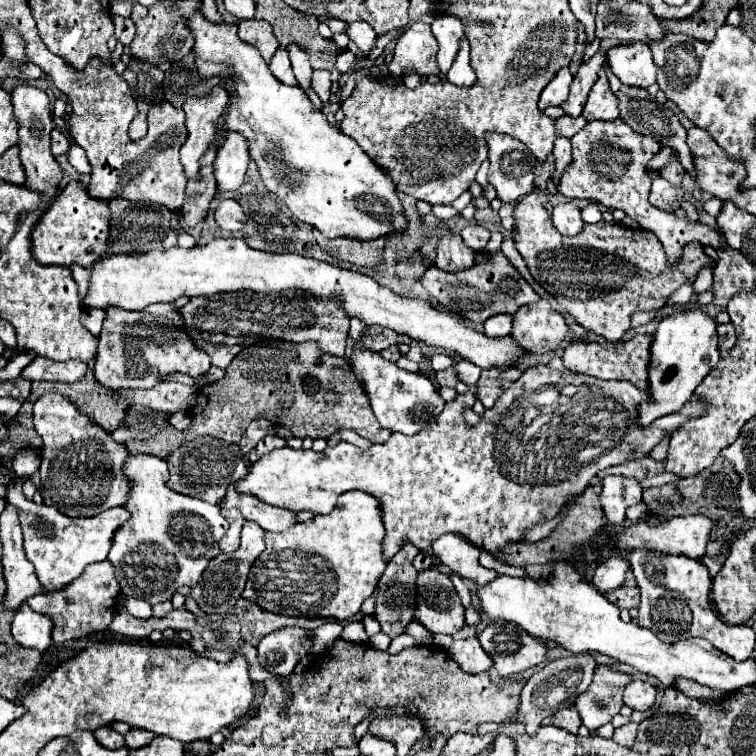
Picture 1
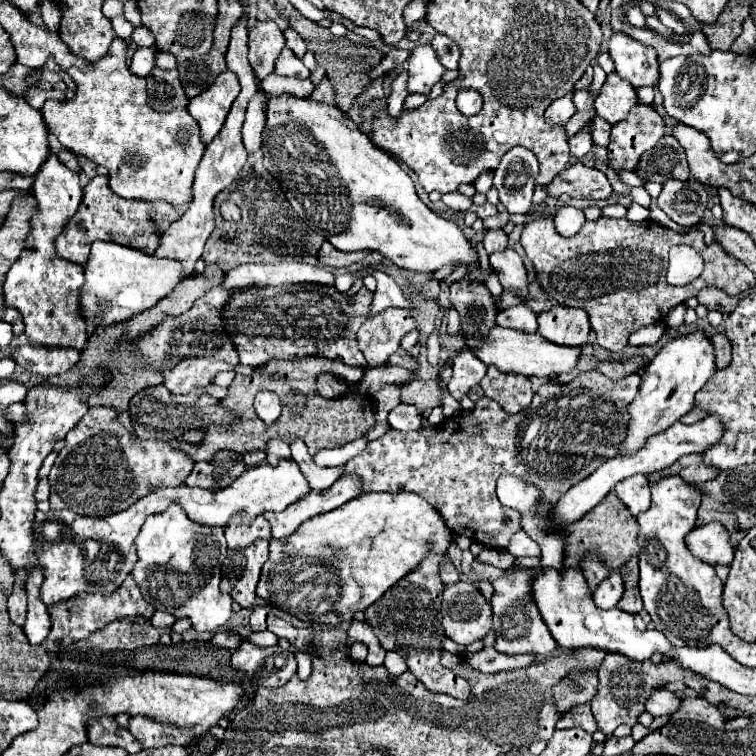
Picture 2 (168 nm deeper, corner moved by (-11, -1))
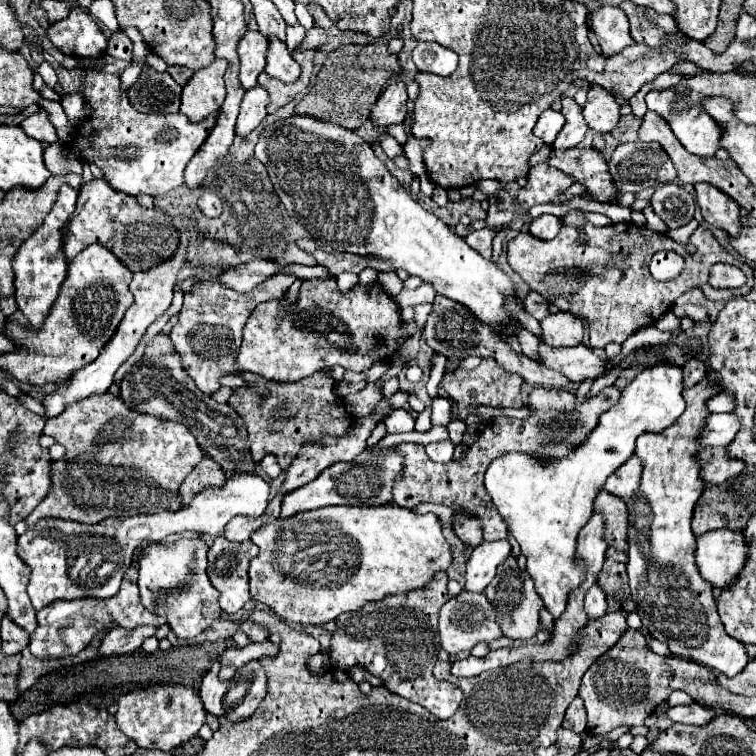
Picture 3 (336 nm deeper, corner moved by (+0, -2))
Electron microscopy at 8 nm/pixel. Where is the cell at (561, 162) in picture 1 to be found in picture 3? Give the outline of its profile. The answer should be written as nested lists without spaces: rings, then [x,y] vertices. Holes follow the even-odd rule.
[[[561,100],[563,102],[563,108],[561,108],[561,114],[565,116],[565,126],[563,130],[559,132],[557,140],[553,142],[555,148],[575,148],[583,138],[585,138],[585,132],[587,132],[587,124],[583,120],[583,108],[575,104],[575,100]]]

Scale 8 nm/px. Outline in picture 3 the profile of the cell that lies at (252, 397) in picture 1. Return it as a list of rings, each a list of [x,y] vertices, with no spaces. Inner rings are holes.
[[[321,372],[291,384],[259,386],[259,390],[235,390],[229,398],[229,406],[245,420],[251,440],[251,456],[255,462],[259,462],[265,454],[273,454],[279,466],[285,470],[303,444],[323,440],[325,436],[341,436],[351,426],[351,416],[333,390],[333,378]],[[259,390],[265,390],[267,396],[255,396]],[[257,398],[265,398],[265,402],[251,404]]]

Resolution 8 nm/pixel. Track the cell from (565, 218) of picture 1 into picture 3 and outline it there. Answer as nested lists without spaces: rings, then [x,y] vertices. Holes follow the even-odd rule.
[[[545,214],[529,224],[529,234],[533,234],[539,240],[553,240],[559,232],[559,226],[561,226],[561,218]]]

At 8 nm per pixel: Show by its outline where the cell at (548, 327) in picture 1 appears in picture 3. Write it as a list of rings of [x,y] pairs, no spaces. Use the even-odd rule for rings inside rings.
[[[571,312],[549,314],[545,320],[541,320],[541,328],[543,328],[545,344],[555,346],[555,348],[577,346],[581,344],[583,334],[585,334],[581,318],[573,316]]]

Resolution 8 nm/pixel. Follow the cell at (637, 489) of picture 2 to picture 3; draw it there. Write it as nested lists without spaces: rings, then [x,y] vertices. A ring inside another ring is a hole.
[[[633,454],[625,464],[621,464],[621,468],[617,468],[617,472],[613,472],[613,476],[607,478],[603,488],[623,500],[629,500],[639,488],[639,476],[641,476],[641,460]]]

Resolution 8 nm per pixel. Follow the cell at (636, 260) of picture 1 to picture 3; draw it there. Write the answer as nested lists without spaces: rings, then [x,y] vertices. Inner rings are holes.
[[[633,222],[611,224],[605,228],[587,223],[583,231],[589,236],[589,244],[577,242],[577,228],[572,225],[563,224],[555,239],[549,242],[537,240],[529,232],[521,232],[507,244],[507,262],[531,286],[531,290],[537,290],[549,304],[587,322],[591,348],[603,348],[609,342],[621,344],[639,328],[655,324],[667,310],[671,310],[685,290],[699,288],[711,300],[731,300],[735,296],[749,294],[753,288],[753,268],[725,252],[703,226],[693,232],[693,244],[697,248],[695,254],[687,254],[685,248],[673,242],[667,234],[653,232],[651,228],[637,226]],[[657,250],[671,250],[685,258],[685,268],[677,278],[665,282],[653,280],[649,262]],[[717,262],[737,264],[745,272],[747,284],[739,290],[711,288],[707,276],[709,268]]]

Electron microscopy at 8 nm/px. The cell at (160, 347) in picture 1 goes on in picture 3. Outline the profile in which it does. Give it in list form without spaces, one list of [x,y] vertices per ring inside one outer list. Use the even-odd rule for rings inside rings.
[[[279,270],[265,282],[257,284],[251,292],[239,294],[211,278],[199,284],[195,292],[185,296],[183,308],[179,312],[179,322],[171,332],[171,342],[175,350],[181,354],[185,370],[189,372],[189,376],[195,380],[197,388],[203,394],[207,396],[215,394],[219,390],[219,378],[227,374],[241,374],[241,370],[235,366],[235,360],[243,338],[243,324],[249,318],[249,312],[253,312],[253,308],[261,302],[283,296],[295,280],[297,280],[295,274]]]

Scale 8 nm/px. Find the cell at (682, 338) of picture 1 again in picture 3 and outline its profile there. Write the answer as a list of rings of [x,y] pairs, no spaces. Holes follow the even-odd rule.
[[[657,364],[657,366],[645,368],[621,392],[619,402],[609,412],[601,414],[599,424],[589,434],[589,438],[585,438],[581,446],[573,448],[561,460],[543,462],[531,454],[509,452],[489,464],[489,470],[485,474],[485,488],[491,494],[495,506],[499,508],[499,514],[507,522],[513,538],[519,542],[521,552],[527,556],[527,572],[533,576],[537,594],[541,596],[541,600],[545,602],[545,608],[551,612],[555,620],[563,614],[569,594],[585,582],[585,566],[581,560],[577,560],[577,534],[593,514],[593,500],[601,492],[607,476],[611,476],[629,456],[633,456],[635,440],[641,434],[661,432],[683,414],[685,400],[681,392],[683,392],[683,376],[679,366]]]

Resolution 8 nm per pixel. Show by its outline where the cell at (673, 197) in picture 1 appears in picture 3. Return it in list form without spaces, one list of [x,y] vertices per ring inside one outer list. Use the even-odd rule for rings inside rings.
[[[663,184],[653,194],[653,210],[667,228],[681,228],[693,220],[695,196],[677,184]]]

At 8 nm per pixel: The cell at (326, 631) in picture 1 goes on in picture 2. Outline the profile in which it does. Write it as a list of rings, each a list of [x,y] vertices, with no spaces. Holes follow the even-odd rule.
[[[270,631],[253,632],[247,641],[254,643],[257,647],[270,647],[276,644],[278,637]]]

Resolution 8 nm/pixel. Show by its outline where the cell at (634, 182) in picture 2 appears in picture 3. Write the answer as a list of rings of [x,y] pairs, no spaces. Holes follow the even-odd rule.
[[[575,183],[570,188],[568,188],[566,191],[564,191],[561,195],[554,198],[551,201],[551,203],[560,203],[560,202],[562,202],[564,200],[568,200],[572,197],[582,195],[585,192],[586,192],[586,188],[583,185],[581,185],[579,183]]]

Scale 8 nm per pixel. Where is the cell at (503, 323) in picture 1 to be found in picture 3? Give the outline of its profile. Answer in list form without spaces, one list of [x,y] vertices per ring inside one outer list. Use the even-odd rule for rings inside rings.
[[[519,328],[517,330],[517,340],[519,340],[525,356],[531,356],[531,360],[539,360],[539,356],[537,356],[539,354],[539,340],[537,340],[537,336],[533,336],[525,328]]]

